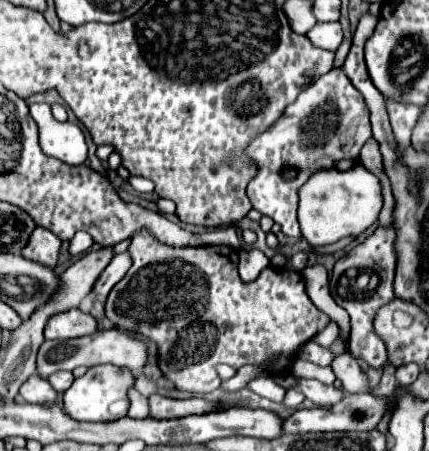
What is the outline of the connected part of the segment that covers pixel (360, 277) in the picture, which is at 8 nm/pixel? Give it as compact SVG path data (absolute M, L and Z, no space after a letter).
M391 221L389 227L377 227L373 235L369 235L363 243L359 243L355 249L351 249L347 255L343 255L331 273L329 287L331 295L341 305L351 319L351 331L349 331L349 351L355 357L361 357L371 367L383 367L387 363L387 347L379 335L375 335L373 319L377 311L391 303L395 299L393 295L393 275L397 265L397 251L395 251L395 239L397 231Z

